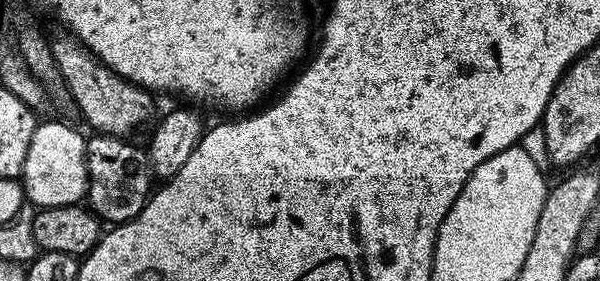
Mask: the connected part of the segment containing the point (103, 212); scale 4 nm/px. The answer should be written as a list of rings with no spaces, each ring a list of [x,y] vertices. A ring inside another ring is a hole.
[[[95,135],[92,137],[92,141],[90,138],[86,142],[86,204],[100,222],[116,226],[122,225],[124,221],[132,221],[147,204],[147,198],[153,189],[153,177],[149,172],[148,158],[142,148],[139,150],[137,146],[130,145],[130,140],[122,136]]]

